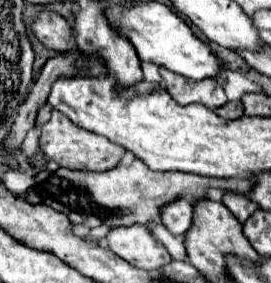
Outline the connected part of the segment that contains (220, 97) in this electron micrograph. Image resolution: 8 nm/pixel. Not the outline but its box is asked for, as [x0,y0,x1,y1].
[159,69,227,109]

